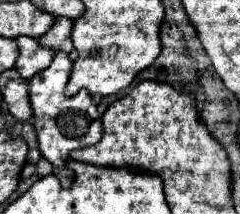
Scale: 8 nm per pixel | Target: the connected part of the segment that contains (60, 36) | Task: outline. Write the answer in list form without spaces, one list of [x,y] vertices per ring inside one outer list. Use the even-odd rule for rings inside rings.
[[[56,18],[54,26],[38,38],[40,46],[46,46],[46,48],[52,48],[56,52],[66,52],[68,58],[74,62],[78,58],[74,46],[72,46],[72,40],[70,40],[70,30],[72,30],[72,20],[68,18]]]

